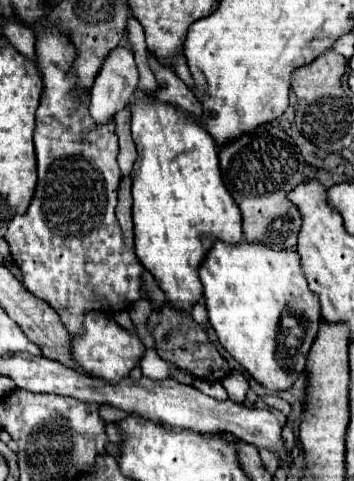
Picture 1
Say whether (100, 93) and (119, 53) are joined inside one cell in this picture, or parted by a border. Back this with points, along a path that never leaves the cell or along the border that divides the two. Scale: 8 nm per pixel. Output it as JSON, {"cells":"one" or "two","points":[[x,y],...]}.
{"cells":"one","points":[[106,80]]}

